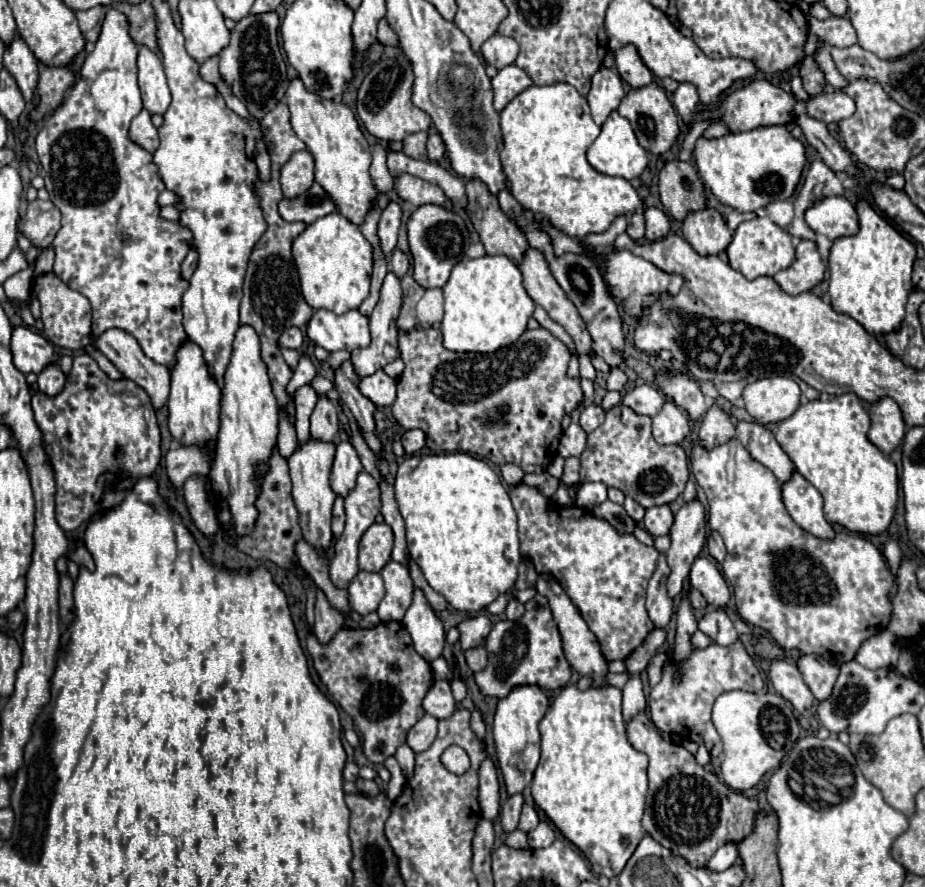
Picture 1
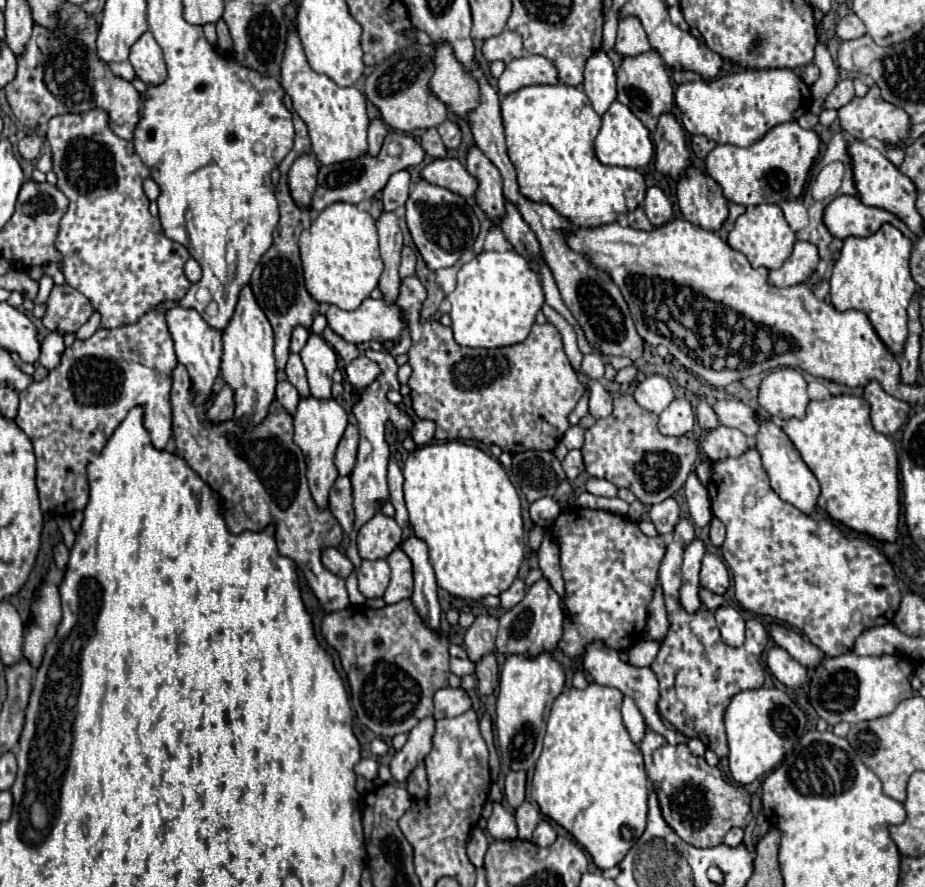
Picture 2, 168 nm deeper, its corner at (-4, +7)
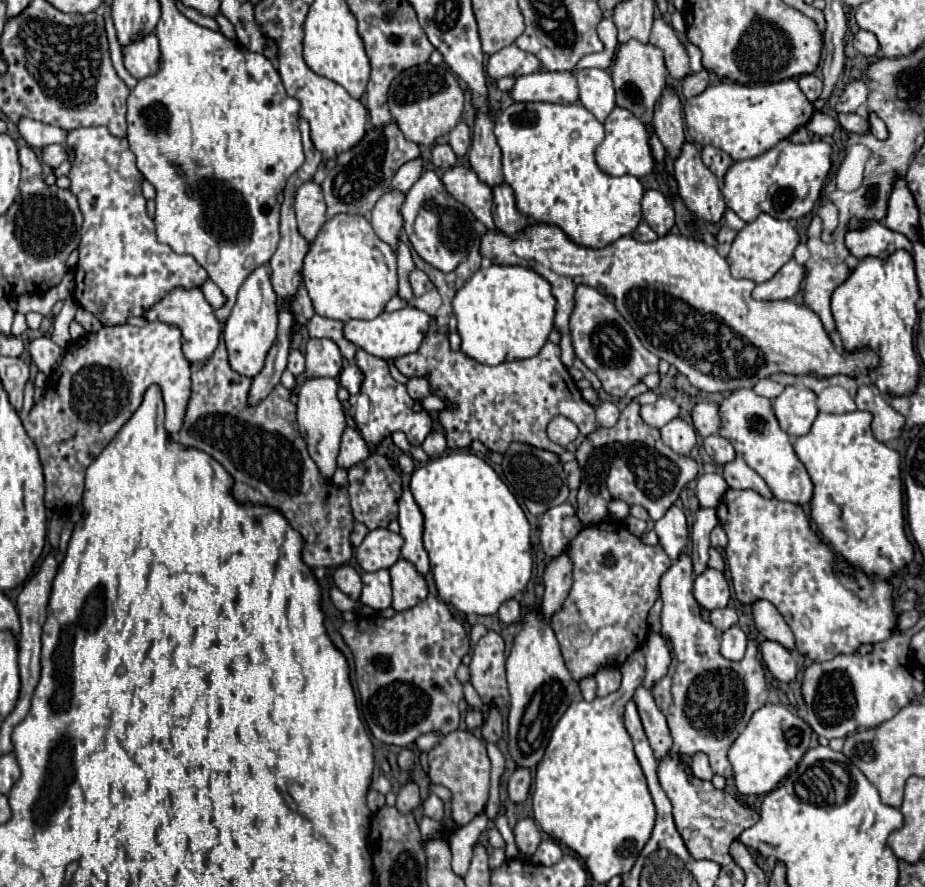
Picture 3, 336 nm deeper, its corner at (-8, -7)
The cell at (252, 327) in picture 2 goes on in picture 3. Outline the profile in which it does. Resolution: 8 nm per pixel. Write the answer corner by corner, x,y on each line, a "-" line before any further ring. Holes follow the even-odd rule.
262,265
250,273
250,277
244,281
244,285
238,291
236,305
232,309
232,315
228,317
222,339
228,349
228,363
232,371
238,375
244,375
248,379
254,379
262,369
266,355
270,347
276,341
276,331
278,331
278,315
276,315
276,293
270,285
270,275
268,275
268,265

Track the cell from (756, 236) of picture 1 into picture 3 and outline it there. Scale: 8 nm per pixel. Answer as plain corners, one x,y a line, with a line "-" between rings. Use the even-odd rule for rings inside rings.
760,213
752,223
746,223
746,227
738,231
732,243
732,249
728,253
732,275
736,279
750,279
754,283
764,283
772,279
772,275
776,275
776,271
792,259
798,241
798,231
788,221
774,219
768,213

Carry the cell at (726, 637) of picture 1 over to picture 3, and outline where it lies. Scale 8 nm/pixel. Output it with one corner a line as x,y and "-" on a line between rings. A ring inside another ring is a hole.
734,625
722,633
720,653
730,661
740,661
746,653
746,641
748,641
746,633
738,625

